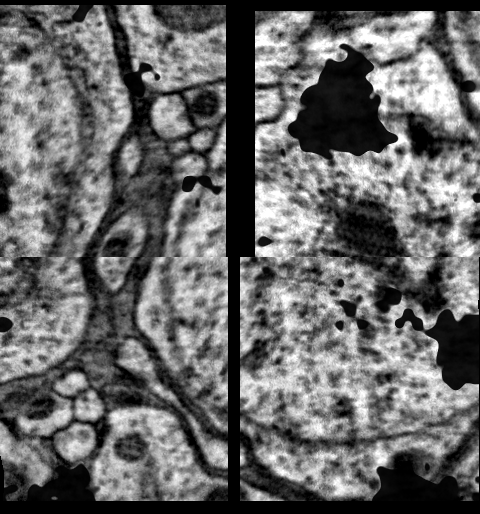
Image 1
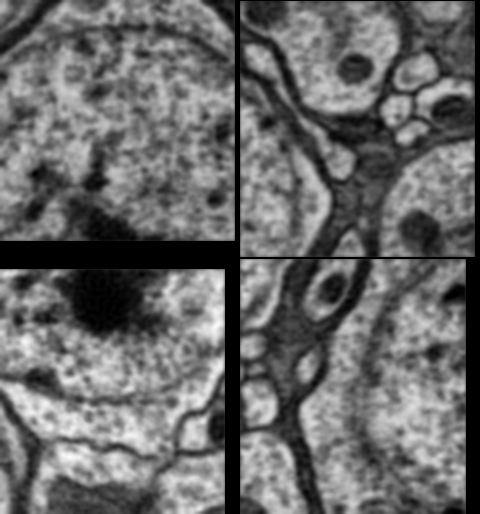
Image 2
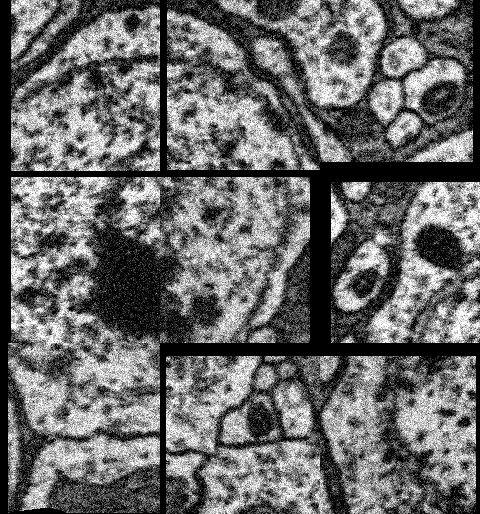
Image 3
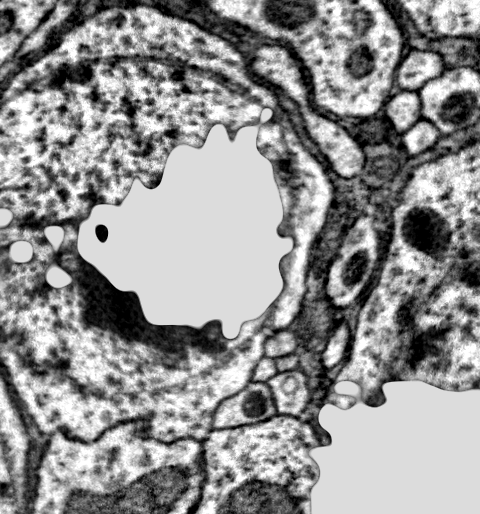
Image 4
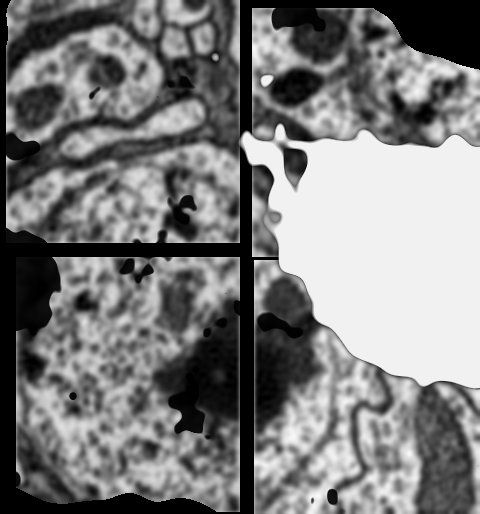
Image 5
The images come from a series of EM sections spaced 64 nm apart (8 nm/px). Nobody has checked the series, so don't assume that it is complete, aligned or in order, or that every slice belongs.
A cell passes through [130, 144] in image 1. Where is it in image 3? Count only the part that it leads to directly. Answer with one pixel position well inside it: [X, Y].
[327, 363]

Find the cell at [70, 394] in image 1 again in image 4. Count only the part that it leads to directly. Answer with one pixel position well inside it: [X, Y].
[423, 136]

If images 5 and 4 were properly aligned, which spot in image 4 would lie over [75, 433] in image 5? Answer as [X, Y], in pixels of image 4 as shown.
[18, 148]

